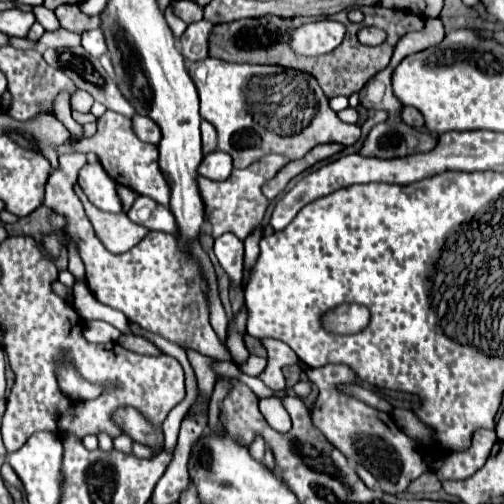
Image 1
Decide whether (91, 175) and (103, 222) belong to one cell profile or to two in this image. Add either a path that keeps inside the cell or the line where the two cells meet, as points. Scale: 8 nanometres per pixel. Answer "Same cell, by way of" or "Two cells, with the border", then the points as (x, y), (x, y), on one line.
Two cells, with the border (78, 182), (90, 203), (93, 203), (98, 209), (113, 213), (125, 212)

